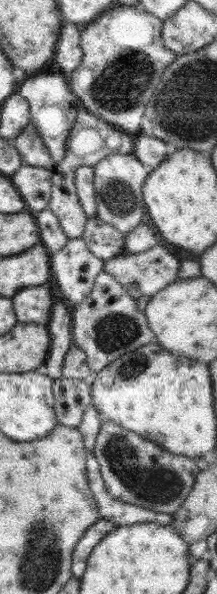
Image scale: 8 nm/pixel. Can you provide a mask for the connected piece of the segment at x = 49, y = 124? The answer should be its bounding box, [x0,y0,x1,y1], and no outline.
[16,73,85,165]

